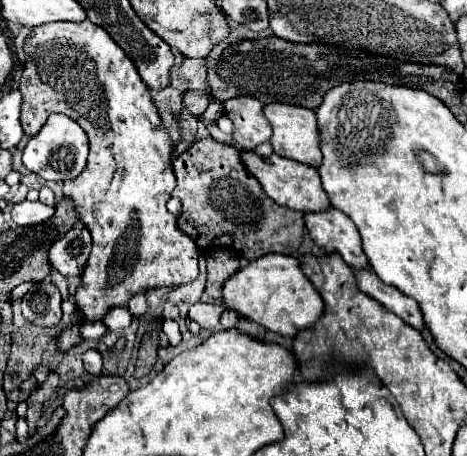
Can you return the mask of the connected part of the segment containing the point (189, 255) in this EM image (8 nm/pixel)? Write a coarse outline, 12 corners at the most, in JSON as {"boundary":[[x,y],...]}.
{"boundary":[[32,28],[22,130],[90,138],[64,182],[92,234],[80,320],[196,280],[172,140],[106,30]]}

